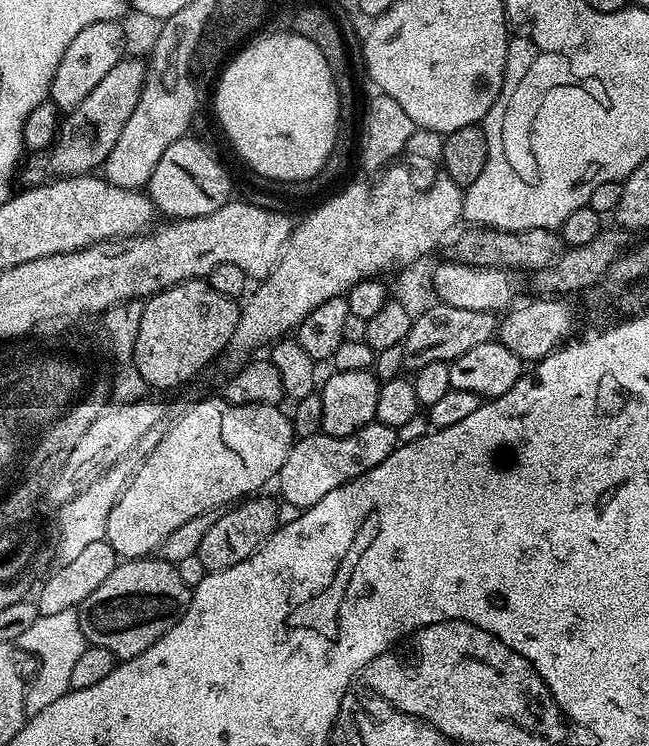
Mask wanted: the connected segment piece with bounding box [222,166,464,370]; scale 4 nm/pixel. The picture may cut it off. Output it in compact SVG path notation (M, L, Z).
M396 167L381 171L375 178L369 179L372 180L369 184L360 180L357 184L346 185L337 196L332 196L325 204L318 205L301 224L297 223L293 227L288 245L284 247L272 273L263 277L257 283L260 285L257 288L255 285L243 301L238 326L222 356L228 370L244 367L249 357L259 353L256 351L263 344L268 346L287 337L312 310L318 310L322 302L335 296L344 296L358 282L383 277L383 272L396 274L416 260L432 254L439 246L440 239L456 223L461 223L464 214L464 192L461 185L440 174L429 188L415 188L407 170Z

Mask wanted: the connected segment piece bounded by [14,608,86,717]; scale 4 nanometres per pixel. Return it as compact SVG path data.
M71 608L62 610L62 614L37 615L34 626L25 630L14 644L21 653L33 652L40 659L40 669L37 670L36 677L30 680L24 690L24 715L30 717L38 714L38 710L46 710L50 702L58 702L58 698L62 698L70 690L70 674L86 647L80 625L80 613Z

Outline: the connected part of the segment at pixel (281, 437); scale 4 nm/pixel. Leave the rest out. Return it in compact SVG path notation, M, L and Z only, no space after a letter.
M223 398L198 401L169 432L165 431L161 435L155 450L143 457L128 489L114 510L110 510L106 539L110 546L114 546L117 557L124 560L151 557L159 549L166 534L178 530L178 526L186 526L190 518L235 505L259 493L263 484L271 480L273 483L279 477L282 462L286 462L286 454L290 454L294 443L289 413L282 409L274 404L231 404Z

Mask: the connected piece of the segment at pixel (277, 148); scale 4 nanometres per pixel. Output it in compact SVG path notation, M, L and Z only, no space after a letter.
M287 31L245 43L225 63L215 81L214 100L216 96L216 116L229 142L236 147L237 154L258 175L265 176L271 182L294 184L301 180L317 179L323 173L324 164L336 147L336 137L342 127L342 105L336 79L332 77L326 58L322 58L322 50L318 50L310 38Z

